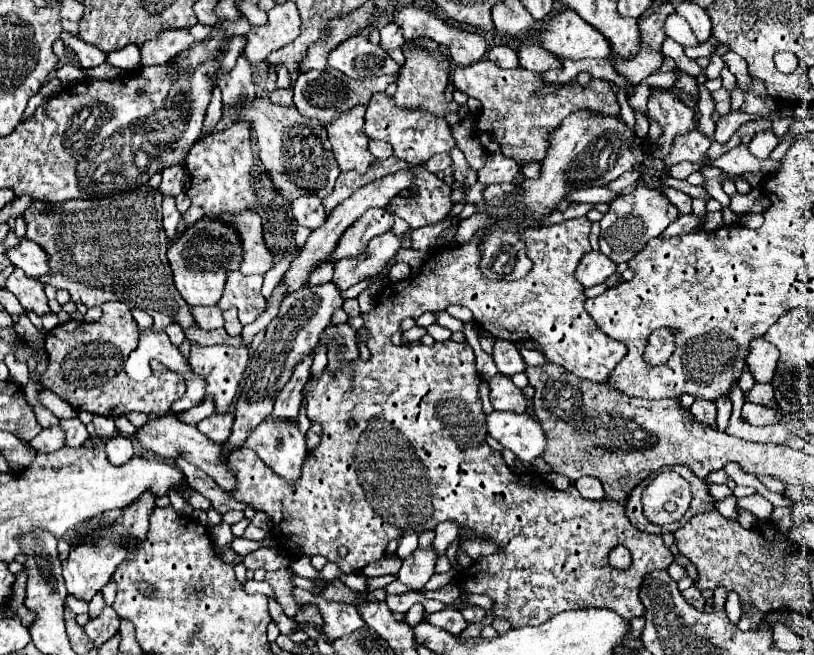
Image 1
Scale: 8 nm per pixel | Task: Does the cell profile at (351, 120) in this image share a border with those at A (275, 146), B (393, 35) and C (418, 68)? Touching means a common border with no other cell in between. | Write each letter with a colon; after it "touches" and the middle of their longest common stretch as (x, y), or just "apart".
A: touches (332, 149)
B: apart
C: apart

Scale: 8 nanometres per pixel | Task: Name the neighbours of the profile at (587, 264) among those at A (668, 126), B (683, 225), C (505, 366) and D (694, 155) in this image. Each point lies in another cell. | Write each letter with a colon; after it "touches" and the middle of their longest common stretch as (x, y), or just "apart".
A: apart
B: apart
C: apart
D: apart

